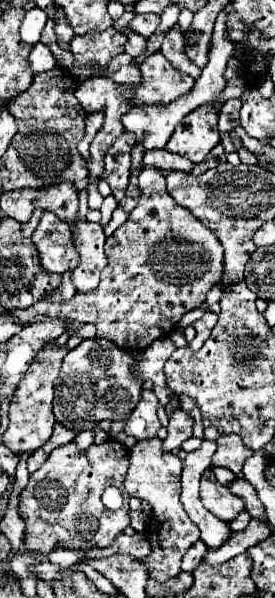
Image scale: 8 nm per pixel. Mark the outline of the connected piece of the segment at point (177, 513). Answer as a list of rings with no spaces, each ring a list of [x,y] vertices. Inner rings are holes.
[[[157,437],[147,439],[147,441],[139,441],[131,449],[129,461],[131,461],[131,465],[129,465],[127,477],[123,481],[125,491],[131,497],[139,497],[153,507],[153,515],[151,515],[149,525],[147,525],[147,539],[151,543],[151,553],[141,561],[147,565],[151,577],[155,577],[157,581],[167,581],[167,579],[181,573],[183,553],[187,553],[191,543],[195,543],[199,539],[195,523],[191,523],[189,517],[185,517],[185,509],[179,501],[179,497],[181,497],[179,477],[181,477],[183,463],[177,455],[165,453],[163,443]]]

